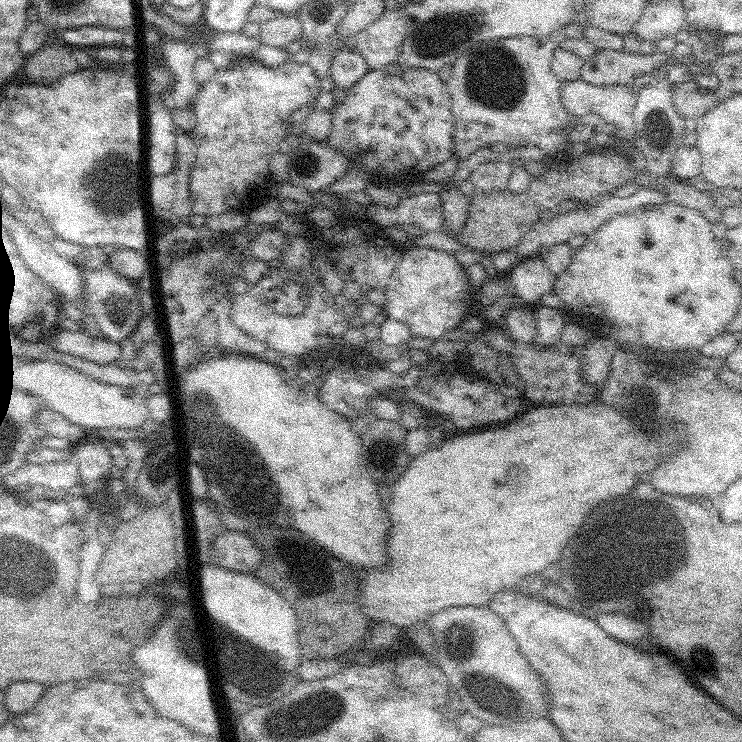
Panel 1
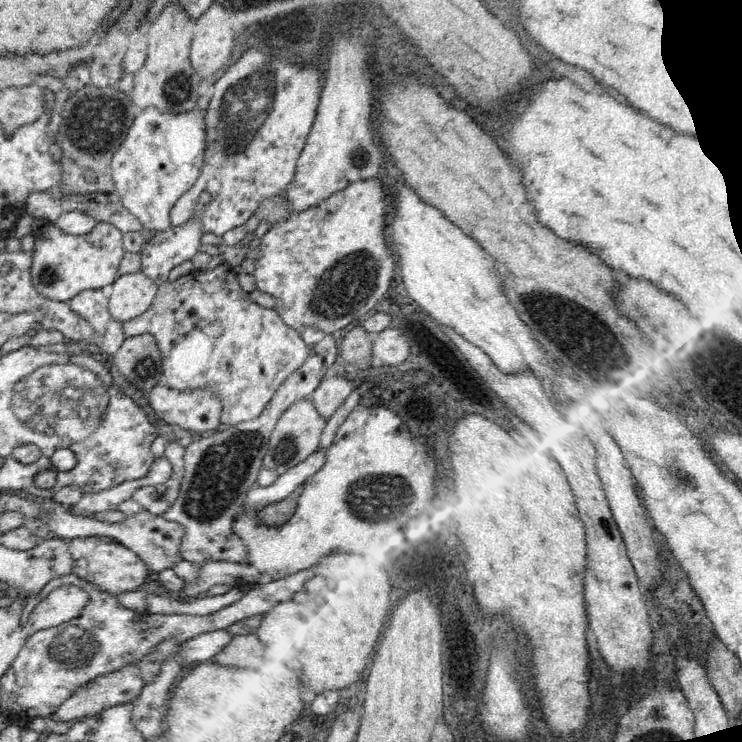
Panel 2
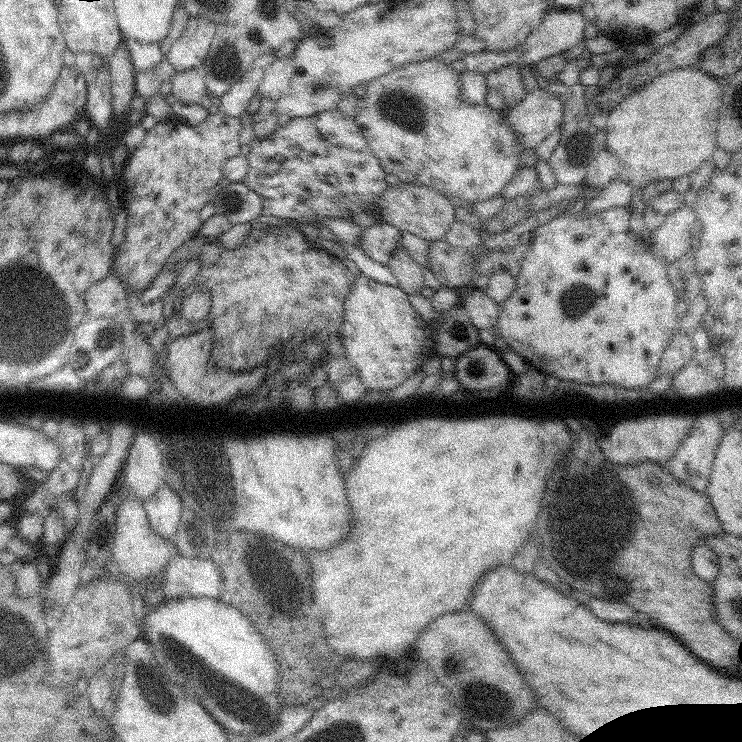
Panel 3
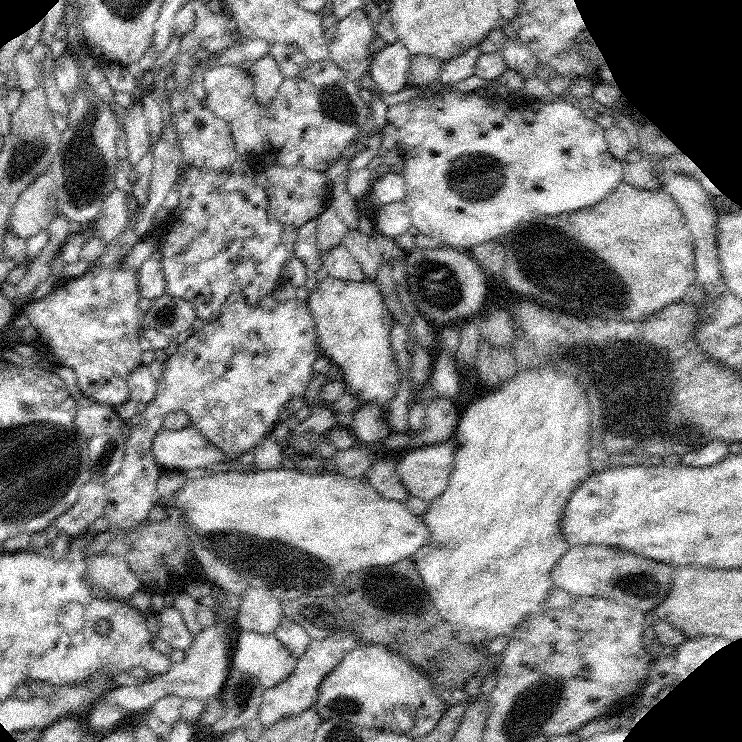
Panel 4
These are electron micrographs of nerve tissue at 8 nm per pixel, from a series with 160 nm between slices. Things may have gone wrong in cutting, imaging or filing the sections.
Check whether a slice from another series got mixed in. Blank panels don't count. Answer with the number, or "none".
2

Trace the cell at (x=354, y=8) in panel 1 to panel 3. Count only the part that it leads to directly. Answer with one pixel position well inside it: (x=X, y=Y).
(x=234, y=103)

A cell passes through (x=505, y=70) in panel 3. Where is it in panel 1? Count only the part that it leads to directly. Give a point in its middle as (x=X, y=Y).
(x=614, y=68)

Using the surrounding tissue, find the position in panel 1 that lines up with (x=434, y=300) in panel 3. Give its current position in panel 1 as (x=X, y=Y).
(x=483, y=260)

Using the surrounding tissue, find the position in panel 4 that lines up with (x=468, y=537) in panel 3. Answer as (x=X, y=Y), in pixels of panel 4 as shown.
(x=556, y=487)

